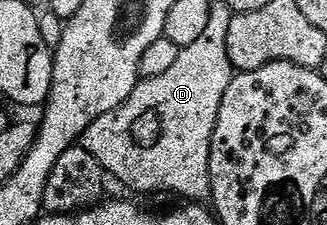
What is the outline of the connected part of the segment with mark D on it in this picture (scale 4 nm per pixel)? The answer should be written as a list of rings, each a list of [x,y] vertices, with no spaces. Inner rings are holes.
[[[218,19],[210,20],[206,25],[206,30],[199,37],[193,38],[189,42],[190,46],[187,47],[186,45],[181,50],[176,63],[168,71],[155,77],[139,80],[138,86],[136,86],[130,98],[117,111],[108,111],[108,115],[102,115],[92,127],[88,127],[86,134],[80,138],[81,148],[87,149],[92,155],[96,155],[96,159],[106,168],[107,174],[113,180],[115,177],[120,184],[127,185],[128,188],[135,189],[138,193],[179,193],[180,196],[186,197],[182,199],[206,199],[210,197],[210,148],[212,147],[212,139],[216,131],[222,100],[228,91],[232,76],[232,66],[228,55],[228,47],[226,46],[226,31],[227,26],[223,22],[221,25]]]

